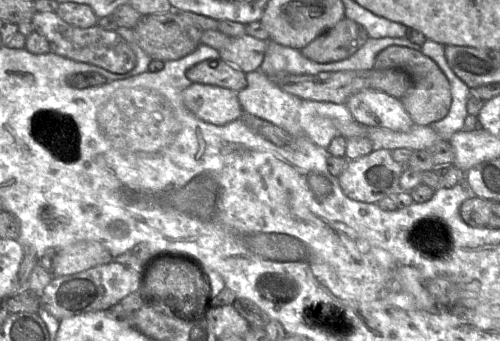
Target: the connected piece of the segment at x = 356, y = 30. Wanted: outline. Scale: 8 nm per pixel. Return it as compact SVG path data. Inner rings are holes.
M345 17L300 52L311 61L333 63L351 57L368 39L369 35L362 25Z

